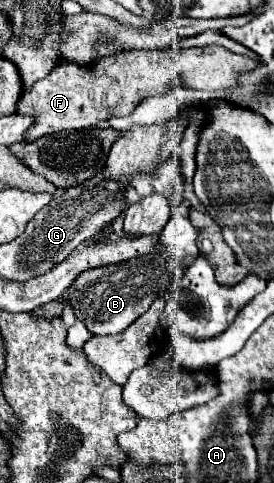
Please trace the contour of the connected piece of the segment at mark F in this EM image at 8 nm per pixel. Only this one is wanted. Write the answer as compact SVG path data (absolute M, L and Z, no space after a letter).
M206 45L206 47L192 47L192 49L162 49L162 51L124 51L116 57L110 57L104 61L104 65L90 65L88 69L78 65L56 65L48 77L36 81L30 89L24 91L16 105L16 113L34 117L34 123L24 133L24 141L34 141L46 133L58 133L58 131L70 131L70 129L86 129L94 127L100 121L106 121L110 117L126 117L130 115L146 97L162 95L168 87L174 87L174 81L180 77L184 79L186 87L190 89L204 89L204 91L216 91L216 89L232 89L238 87L238 77L244 73L250 73L258 67L258 61L236 55L220 45Z

